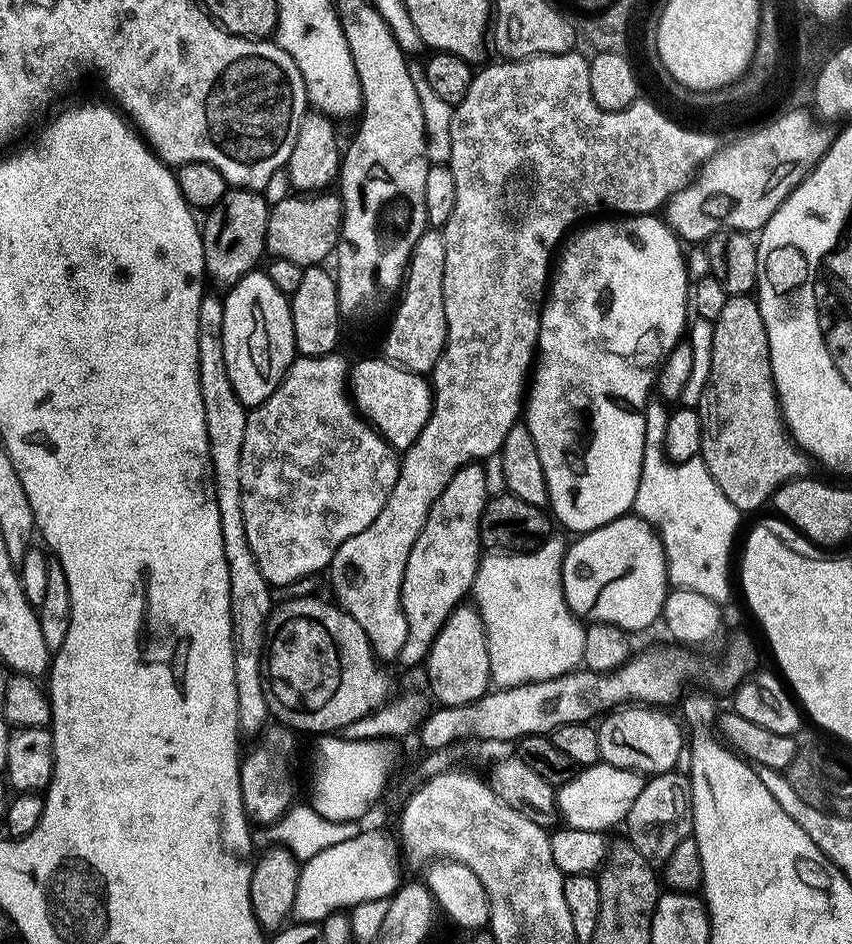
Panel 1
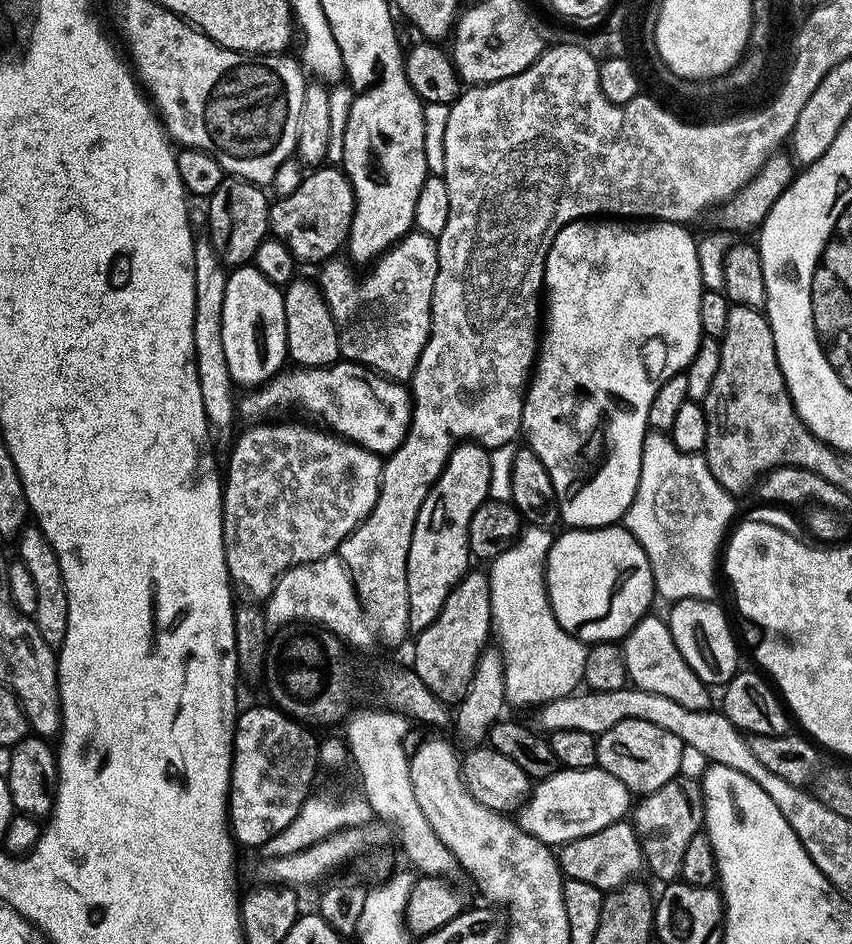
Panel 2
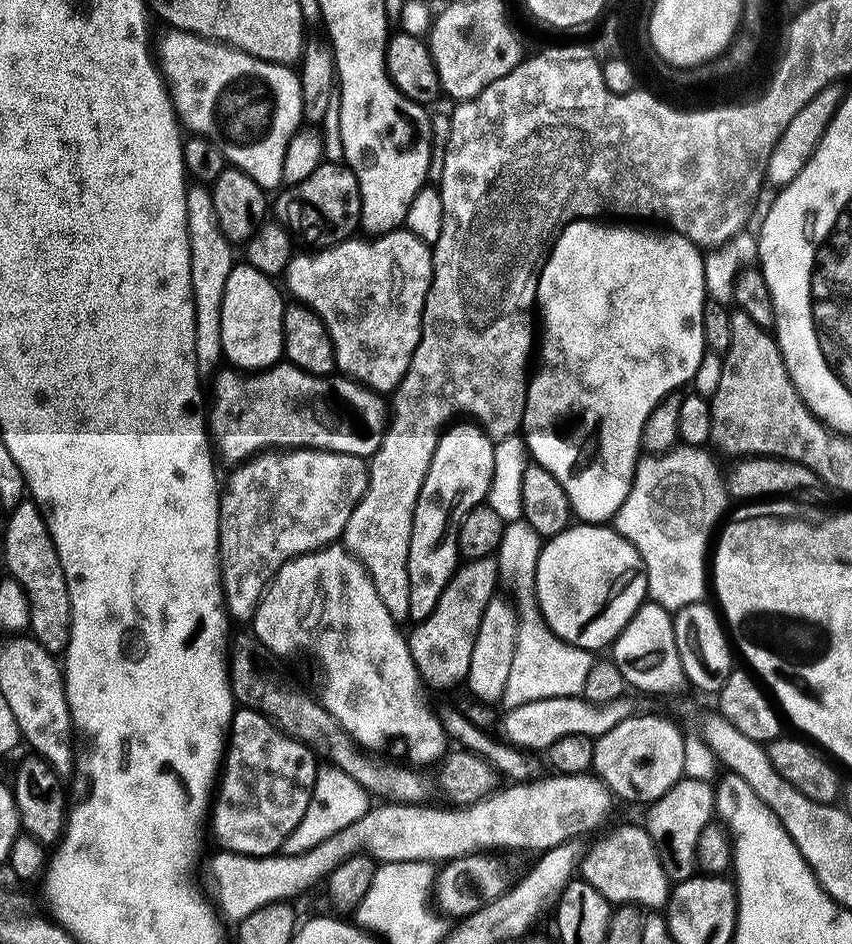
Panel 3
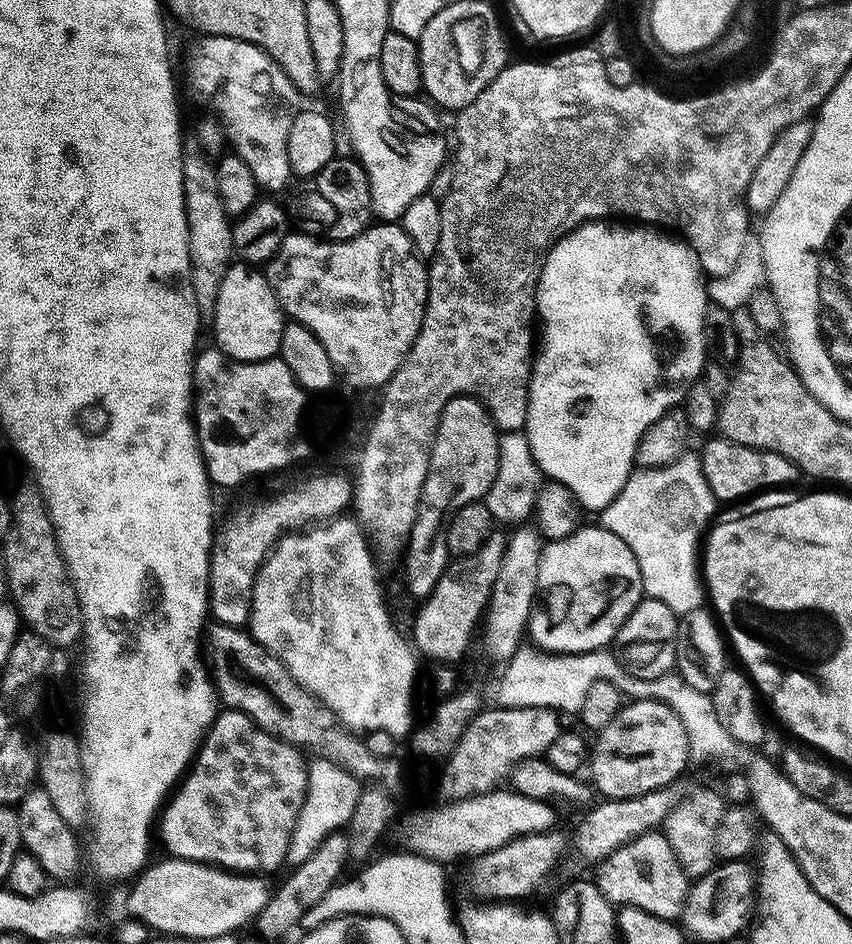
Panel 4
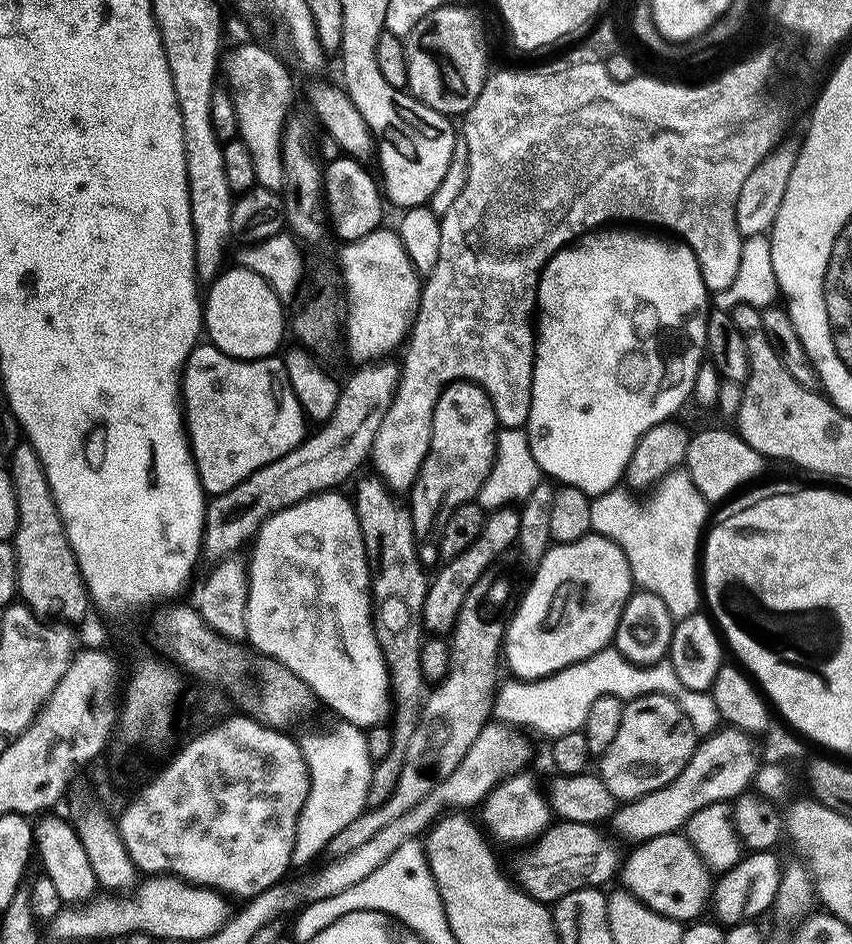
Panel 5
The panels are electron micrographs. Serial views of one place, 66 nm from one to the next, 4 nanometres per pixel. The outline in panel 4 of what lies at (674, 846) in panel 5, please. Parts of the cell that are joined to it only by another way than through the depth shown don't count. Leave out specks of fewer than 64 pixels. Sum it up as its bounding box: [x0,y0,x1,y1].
[595,830,690,921]

